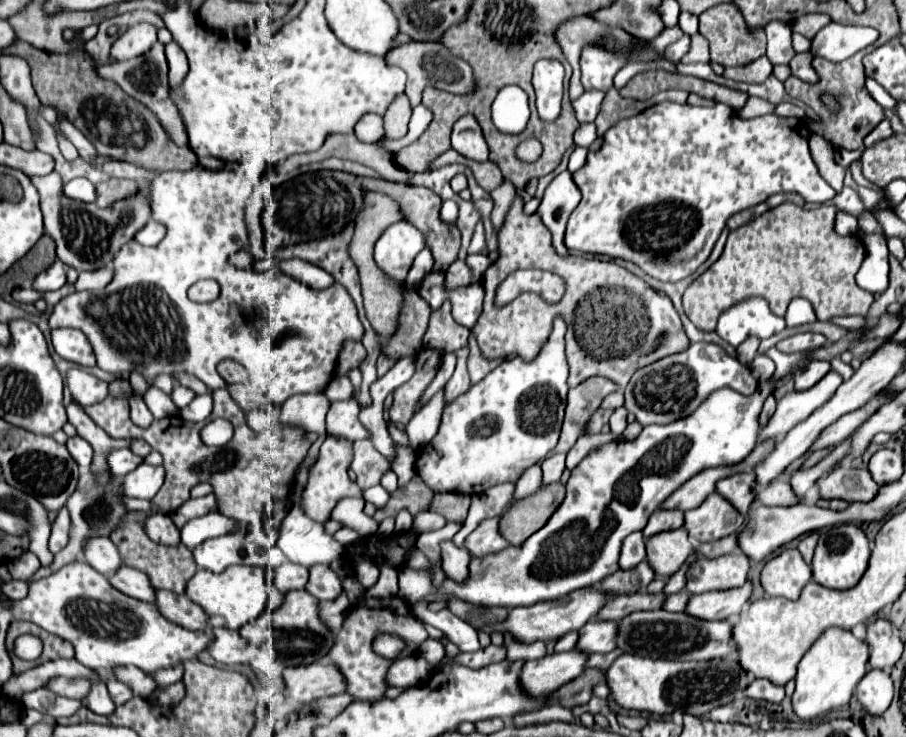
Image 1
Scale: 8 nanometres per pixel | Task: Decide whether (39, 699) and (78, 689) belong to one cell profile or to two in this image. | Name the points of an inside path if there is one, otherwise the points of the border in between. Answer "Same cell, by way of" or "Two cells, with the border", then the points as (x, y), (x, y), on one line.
Two cells, with the border (46, 687), (48, 690), (51, 690), (52, 692), (59, 694), (60, 696), (69, 699), (74, 699), (77, 701), (82, 701)

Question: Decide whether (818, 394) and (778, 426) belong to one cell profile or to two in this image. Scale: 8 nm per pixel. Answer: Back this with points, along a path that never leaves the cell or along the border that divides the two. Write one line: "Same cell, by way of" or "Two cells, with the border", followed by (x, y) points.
Same cell, by way of (797, 412)

